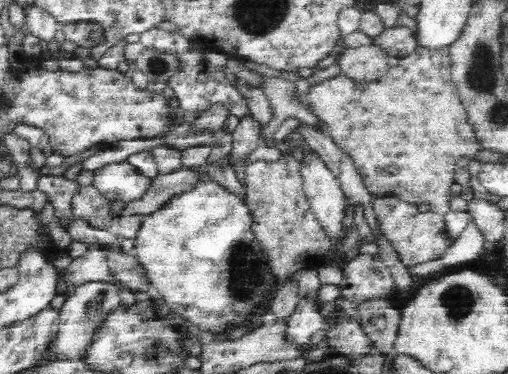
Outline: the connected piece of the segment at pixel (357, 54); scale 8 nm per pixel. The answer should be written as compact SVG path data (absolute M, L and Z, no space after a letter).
M375 44L344 48L337 58L340 73L355 83L377 81L390 68L390 57Z

